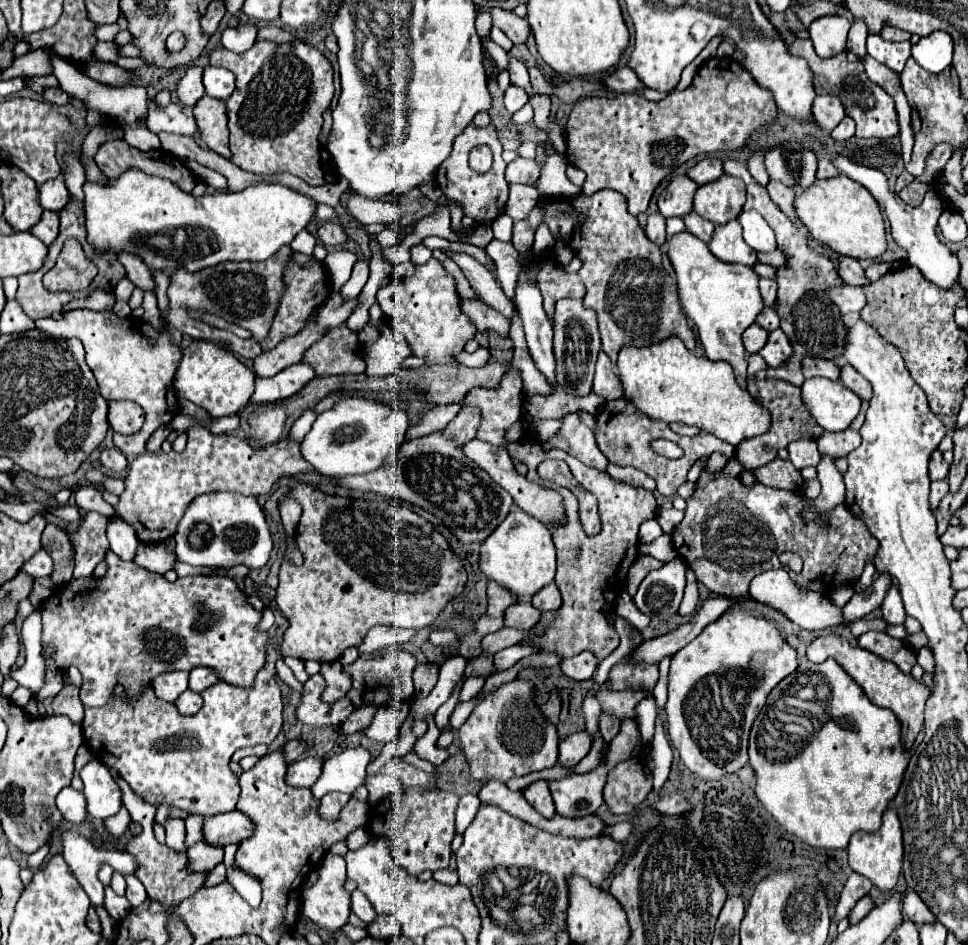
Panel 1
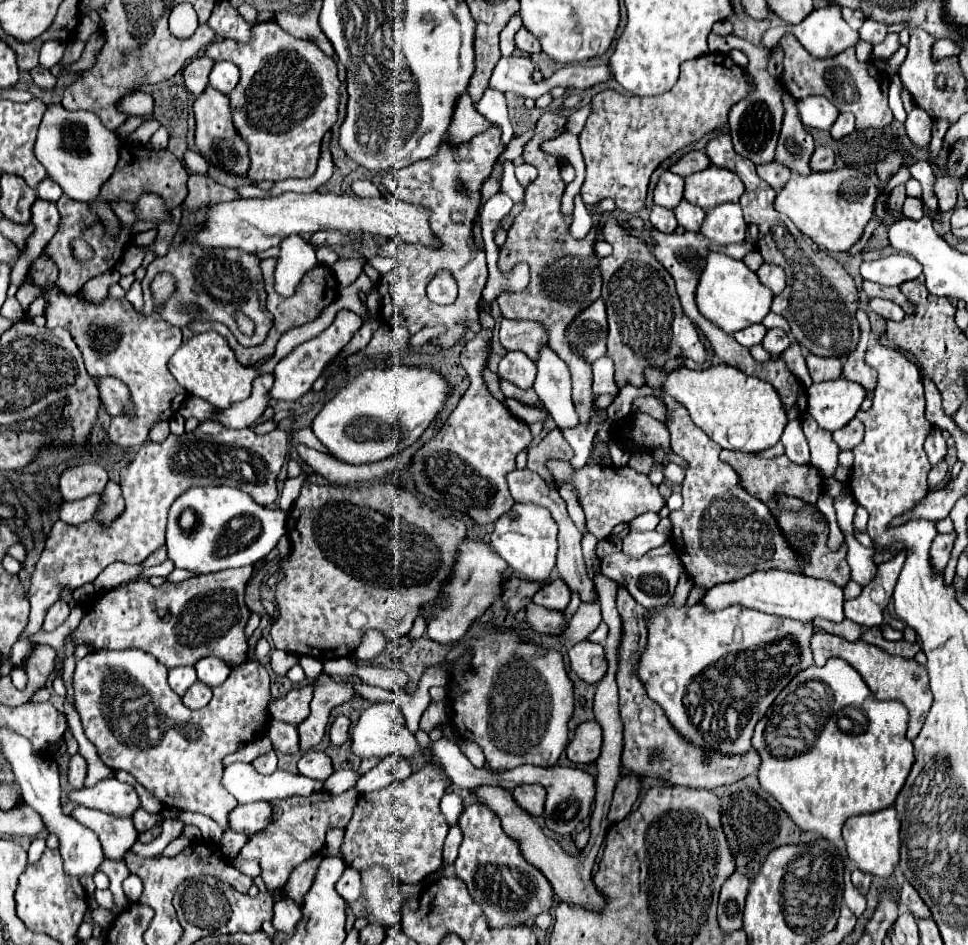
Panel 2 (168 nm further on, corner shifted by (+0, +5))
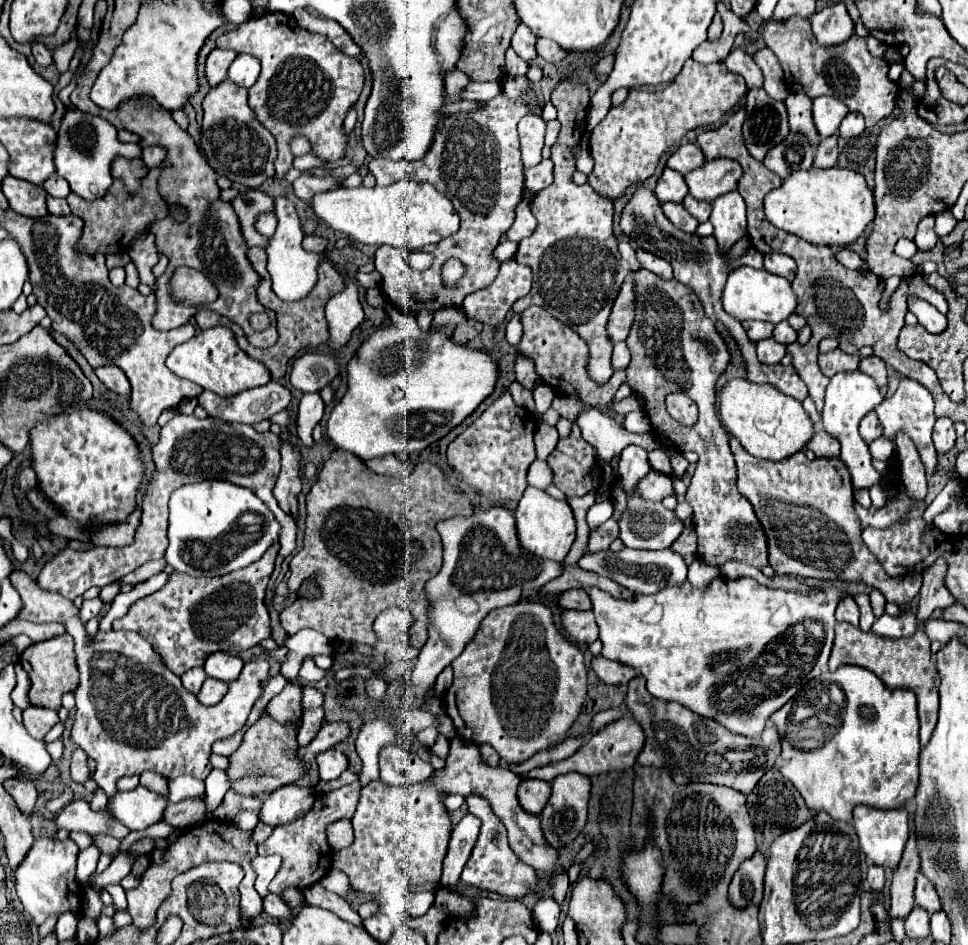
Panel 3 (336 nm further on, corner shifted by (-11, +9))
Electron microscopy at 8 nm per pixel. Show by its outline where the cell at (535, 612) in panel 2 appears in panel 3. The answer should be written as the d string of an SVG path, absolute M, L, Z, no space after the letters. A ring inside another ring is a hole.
M564 609L562 623L566 631L580 643L594 643L598 639L598 625L592 611L570 611Z

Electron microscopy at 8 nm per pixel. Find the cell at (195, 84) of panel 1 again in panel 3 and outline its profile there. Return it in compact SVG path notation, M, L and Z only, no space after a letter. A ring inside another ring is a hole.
M214 49L208 55L208 61L206 61L206 77L210 81L210 87L220 85L228 77L228 67L236 59L236 55L238 55L236 51L224 51L224 49Z

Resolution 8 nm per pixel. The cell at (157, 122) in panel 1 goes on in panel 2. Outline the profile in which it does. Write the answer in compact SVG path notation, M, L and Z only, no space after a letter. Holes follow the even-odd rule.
M159 127L157 131L155 131L155 135L151 137L151 141L149 141L149 149L155 149L155 151L159 151L159 149L165 149L167 147L167 143L169 143L169 129L167 127Z

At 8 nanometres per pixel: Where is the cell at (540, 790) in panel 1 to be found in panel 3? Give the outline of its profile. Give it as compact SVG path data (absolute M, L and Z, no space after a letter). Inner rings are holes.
M524 779L518 787L518 801L532 815L542 813L544 805L548 803L548 797L550 797L550 783L544 783L540 779Z

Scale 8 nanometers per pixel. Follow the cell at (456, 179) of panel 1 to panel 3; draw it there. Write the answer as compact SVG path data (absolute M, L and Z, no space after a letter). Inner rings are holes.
M452 69L448 73L444 73L444 93L446 93L446 99L448 101L460 101L458 93L468 85L468 75L458 71L458 69Z

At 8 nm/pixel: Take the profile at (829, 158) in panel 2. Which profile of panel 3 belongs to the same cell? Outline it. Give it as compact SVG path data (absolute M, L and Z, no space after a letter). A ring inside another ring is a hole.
M830 135L826 139L822 139L816 147L816 157L814 157L814 165L820 169L828 169L836 165L838 159L838 145L836 145L838 135Z

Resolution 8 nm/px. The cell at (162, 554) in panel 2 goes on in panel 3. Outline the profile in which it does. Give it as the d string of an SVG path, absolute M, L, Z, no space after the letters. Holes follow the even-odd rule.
M164 558L158 560L151 560L132 573L122 577L121 584L137 584L142 581L146 581L150 577L155 574L158 574L163 571L164 567L166 566L166 562Z

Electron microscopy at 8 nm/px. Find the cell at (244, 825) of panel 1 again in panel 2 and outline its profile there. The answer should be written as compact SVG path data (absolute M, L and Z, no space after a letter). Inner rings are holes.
M257 801L247 805L237 805L233 813L229 813L229 827L237 833L253 835L267 827L271 821L271 803Z

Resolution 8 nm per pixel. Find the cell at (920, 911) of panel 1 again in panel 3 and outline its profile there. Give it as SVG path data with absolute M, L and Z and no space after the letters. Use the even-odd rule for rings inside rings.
M918 873L918 879L916 879L916 891L914 891L914 899L920 907L924 907L928 913L936 913L942 909L940 905L940 897L932 885L930 879L926 879L922 873Z

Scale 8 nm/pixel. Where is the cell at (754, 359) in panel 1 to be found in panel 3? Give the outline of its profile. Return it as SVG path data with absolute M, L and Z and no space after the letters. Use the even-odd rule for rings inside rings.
M770 337L756 343L756 355L758 355L758 361L766 365L774 365L774 363L780 363L780 359L786 355L786 347Z

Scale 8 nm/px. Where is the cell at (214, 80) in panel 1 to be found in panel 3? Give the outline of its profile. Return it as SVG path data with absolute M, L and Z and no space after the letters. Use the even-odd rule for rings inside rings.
M238 55L236 59L234 59L234 63L230 65L230 73L228 73L228 77L230 77L230 81L234 81L236 85L240 85L240 87L252 87L256 81L258 81L258 77L260 77L260 61L256 59L256 57L252 57L252 55Z

